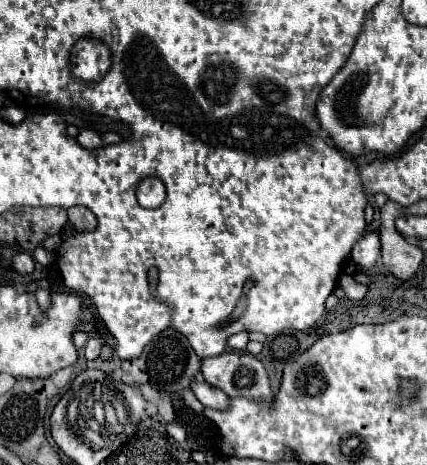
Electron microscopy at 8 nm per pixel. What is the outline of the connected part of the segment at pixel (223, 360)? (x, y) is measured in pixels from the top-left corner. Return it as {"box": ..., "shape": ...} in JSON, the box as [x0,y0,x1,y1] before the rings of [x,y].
{"box":[202,352,272,398],"shape":[[[224,352],[204,358],[202,374],[210,386],[224,390],[230,398],[272,398],[264,364],[248,352]]]}

